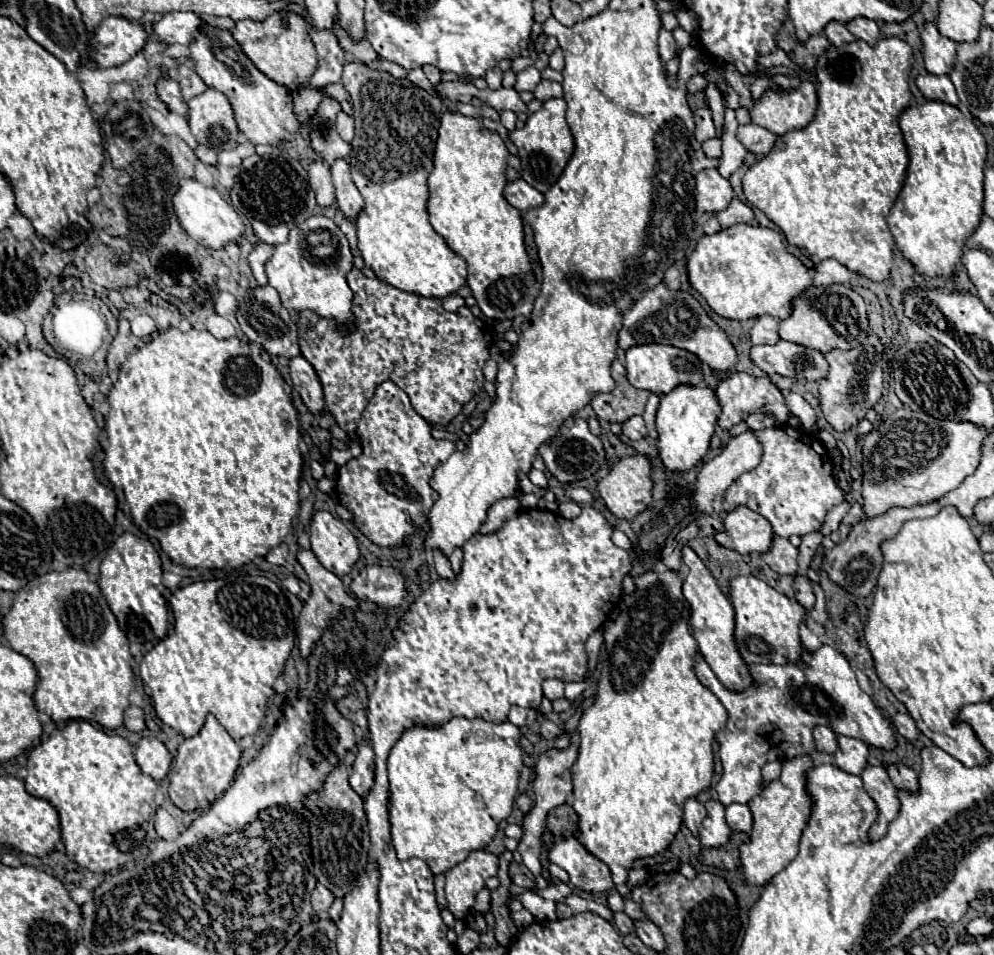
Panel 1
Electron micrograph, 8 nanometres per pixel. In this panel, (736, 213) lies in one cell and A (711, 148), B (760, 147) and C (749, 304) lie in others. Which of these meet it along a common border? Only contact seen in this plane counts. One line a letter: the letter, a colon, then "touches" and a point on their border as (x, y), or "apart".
A: apart
B: apart
C: touches (738, 223)

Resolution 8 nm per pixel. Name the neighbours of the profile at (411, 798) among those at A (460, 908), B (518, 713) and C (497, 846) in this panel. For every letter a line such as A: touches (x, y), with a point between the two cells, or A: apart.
A: touches (465, 859)
B: touches (513, 723)
C: touches (496, 832)

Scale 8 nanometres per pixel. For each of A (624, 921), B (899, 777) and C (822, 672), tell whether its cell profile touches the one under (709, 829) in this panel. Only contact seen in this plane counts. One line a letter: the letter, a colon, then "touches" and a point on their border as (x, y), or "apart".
A: apart
B: apart
C: touches (720, 801)

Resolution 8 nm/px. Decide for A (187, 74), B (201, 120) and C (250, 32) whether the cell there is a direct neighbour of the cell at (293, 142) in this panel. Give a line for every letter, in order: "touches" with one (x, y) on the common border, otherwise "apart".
A: touches (201, 78)
B: touches (230, 105)
C: touches (254, 64)

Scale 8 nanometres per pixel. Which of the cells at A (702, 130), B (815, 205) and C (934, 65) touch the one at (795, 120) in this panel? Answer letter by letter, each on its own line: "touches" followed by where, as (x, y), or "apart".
A: apart
B: touches (811, 119)
C: apart

